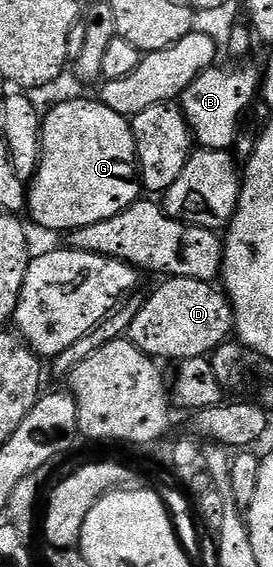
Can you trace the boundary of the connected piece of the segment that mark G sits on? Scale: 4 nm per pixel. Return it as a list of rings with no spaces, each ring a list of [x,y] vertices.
[[[101,99],[62,100],[42,117],[42,157],[33,180],[28,184],[28,213],[42,228],[50,232],[69,234],[76,228],[92,226],[92,222],[104,222],[128,206],[132,206],[143,195],[138,175],[138,151],[131,121],[125,116],[108,110]]]

